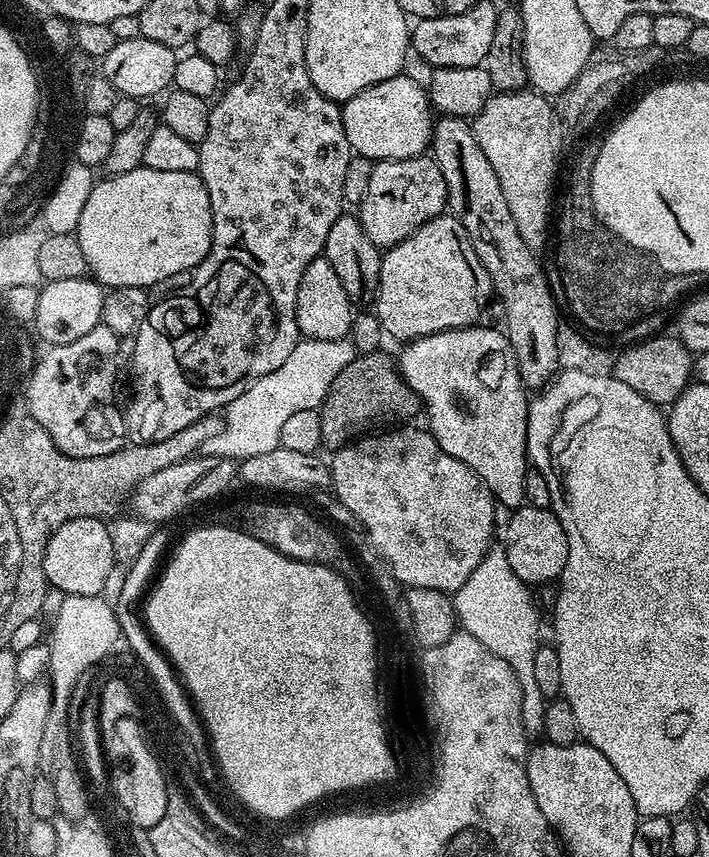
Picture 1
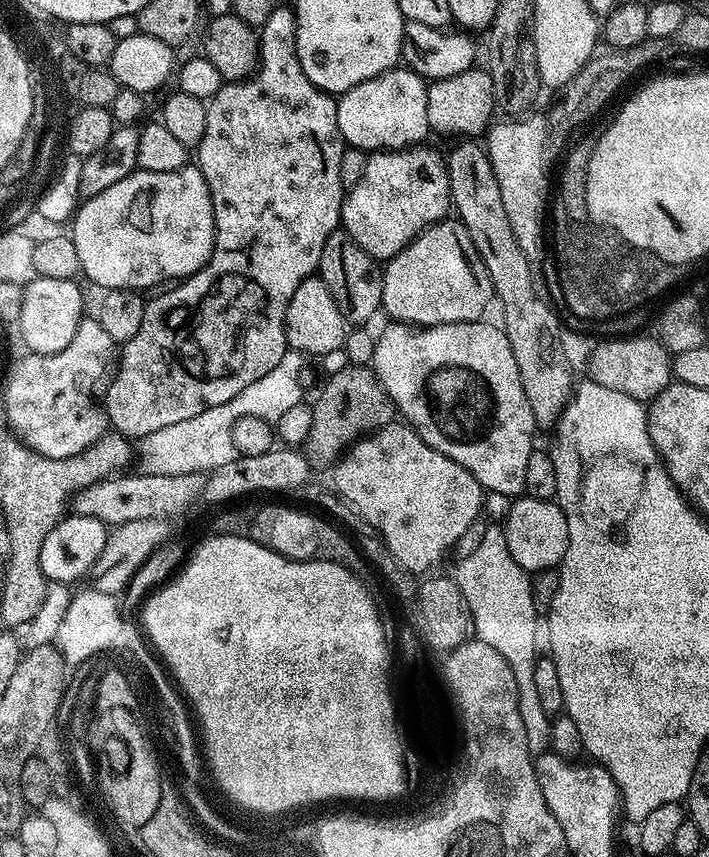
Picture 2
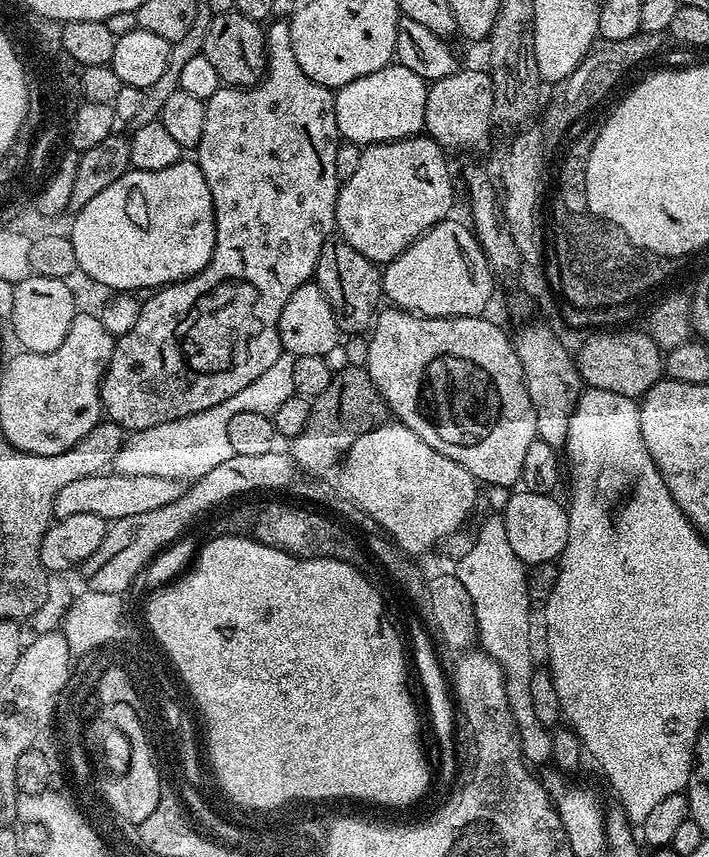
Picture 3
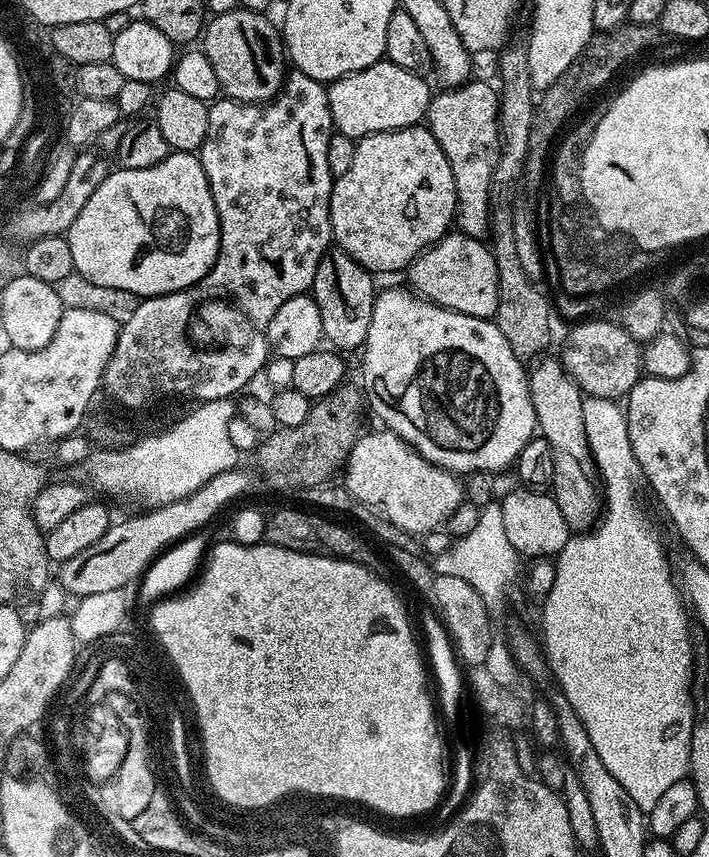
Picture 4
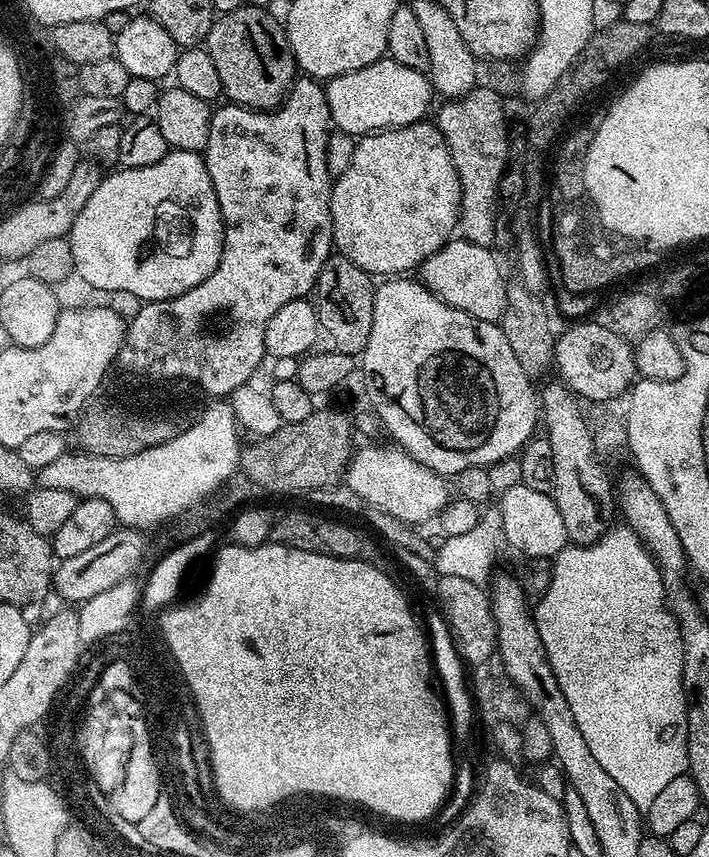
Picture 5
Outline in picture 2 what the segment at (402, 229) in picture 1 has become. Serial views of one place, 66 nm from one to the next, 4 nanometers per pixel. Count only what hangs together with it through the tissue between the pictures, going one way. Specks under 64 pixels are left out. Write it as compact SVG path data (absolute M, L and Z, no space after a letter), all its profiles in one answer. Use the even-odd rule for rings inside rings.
M413 146L371 153L361 181L345 195L344 205L340 207L343 231L348 232L350 238L354 238L354 242L358 242L358 246L362 246L366 254L370 254L377 262L387 262L398 255L419 232L445 219L452 208L452 191L445 157L441 153L439 156L432 148L424 147Z

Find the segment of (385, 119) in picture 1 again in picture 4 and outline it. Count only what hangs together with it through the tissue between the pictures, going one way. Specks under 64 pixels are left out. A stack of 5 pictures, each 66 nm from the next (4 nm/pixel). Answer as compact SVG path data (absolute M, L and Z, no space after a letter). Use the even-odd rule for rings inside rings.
M387 58L379 60L374 66L366 66L366 70L358 70L354 74L346 74L331 81L327 85L327 90L335 131L342 136L359 138L375 132L393 132L395 128L411 128L419 125L428 115L430 103L428 82L425 77L410 70L402 70L402 66L394 66L394 62L390 62Z

